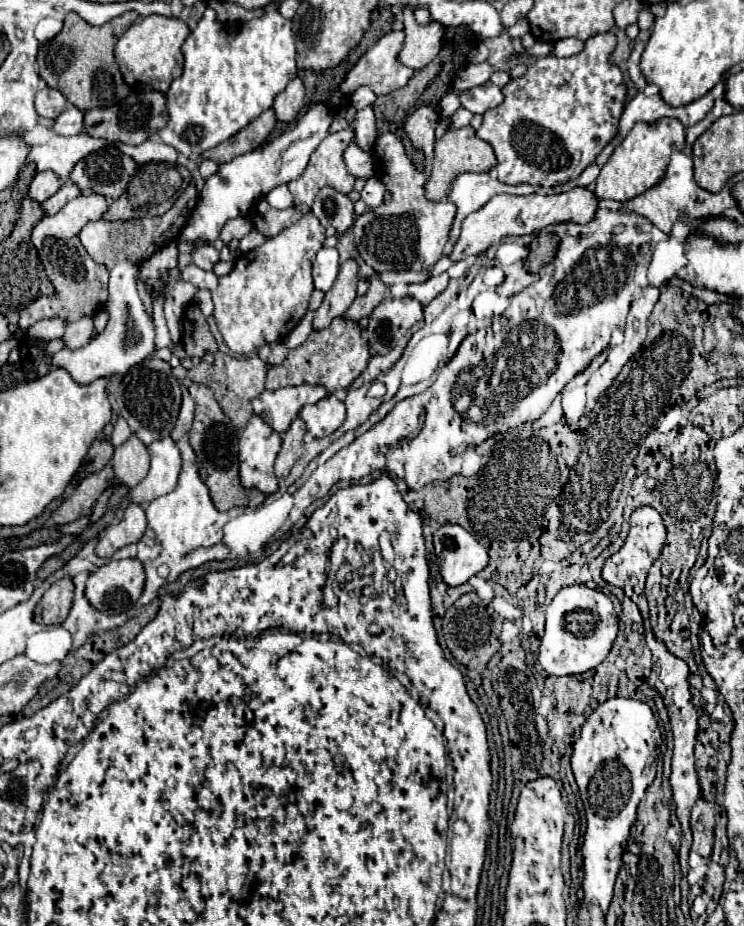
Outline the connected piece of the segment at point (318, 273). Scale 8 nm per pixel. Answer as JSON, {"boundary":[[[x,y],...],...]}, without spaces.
{"boundary":[[[323,247],[317,253],[315,261],[313,261],[315,289],[327,293],[333,287],[333,281],[337,277],[337,269],[339,269],[339,253],[337,253],[337,249]]]}

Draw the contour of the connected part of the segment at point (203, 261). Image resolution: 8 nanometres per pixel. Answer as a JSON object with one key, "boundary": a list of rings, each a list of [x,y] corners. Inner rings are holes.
{"boundary":[[[197,245],[193,251],[193,263],[205,271],[211,271],[213,265],[219,261],[219,251],[211,245]]]}

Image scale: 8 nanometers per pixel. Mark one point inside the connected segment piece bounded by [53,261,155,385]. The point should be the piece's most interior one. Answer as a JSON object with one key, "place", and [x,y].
{"place":[129,338]}

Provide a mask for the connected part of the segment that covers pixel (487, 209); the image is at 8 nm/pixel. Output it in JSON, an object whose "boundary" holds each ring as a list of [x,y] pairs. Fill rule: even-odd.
{"boundary":[[[575,187],[567,193],[559,195],[495,195],[489,199],[479,211],[465,217],[461,225],[459,241],[453,245],[453,251],[449,253],[451,261],[461,261],[471,255],[481,255],[495,243],[499,243],[503,237],[509,235],[531,235],[533,231],[539,231],[553,223],[589,223],[595,215],[597,197],[583,187]]]}

